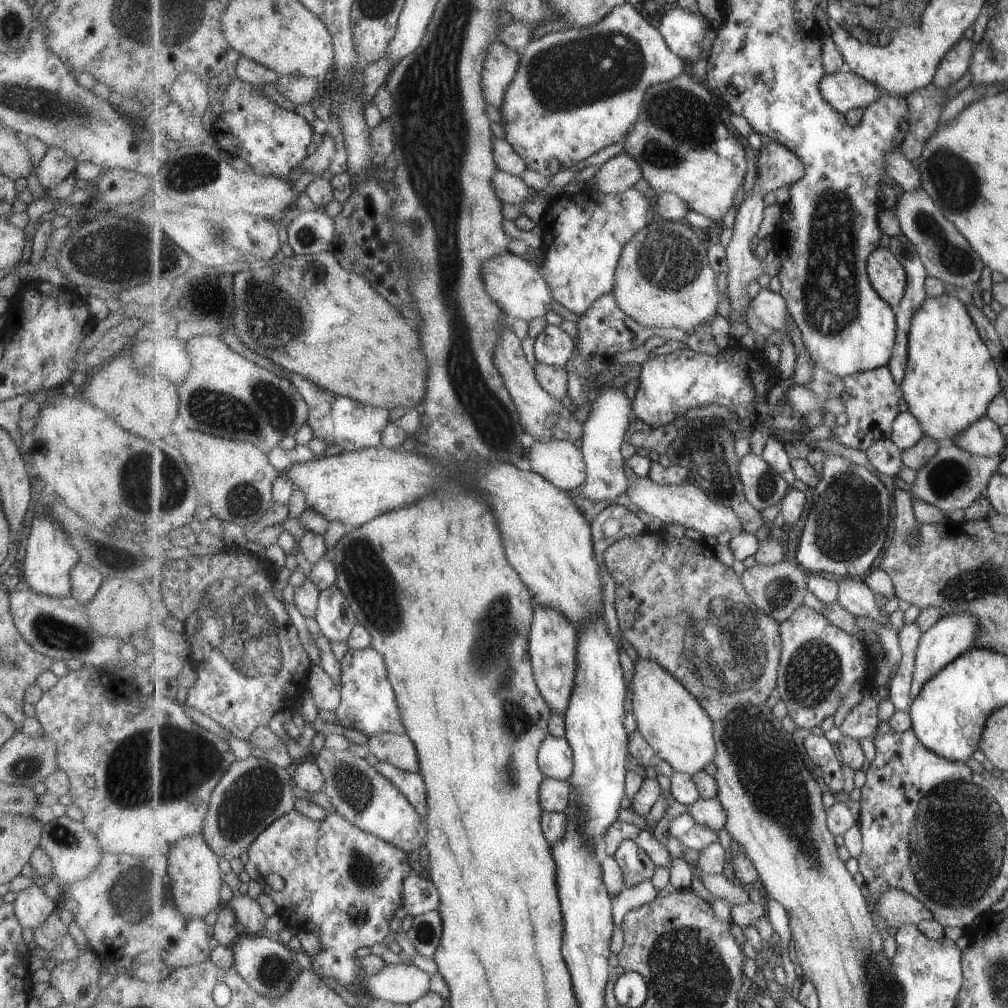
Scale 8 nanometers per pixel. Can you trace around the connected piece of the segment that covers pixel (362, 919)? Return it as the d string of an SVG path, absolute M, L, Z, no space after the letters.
M295 809L265 828L250 846L249 858L251 864L247 864L247 872L263 886L267 886L265 878L269 874L278 874L283 878L284 888L280 891L271 889L267 894L275 899L278 914L287 925L299 932L311 932L319 938L321 951L311 957L314 971L324 979L334 979L362 1003L369 1002L371 996L363 987L361 958L357 958L355 952L363 946L382 943L391 934L389 924L395 916L395 910L404 906L404 883L412 874L407 851L355 826L341 813L329 813L327 818L318 821Z

